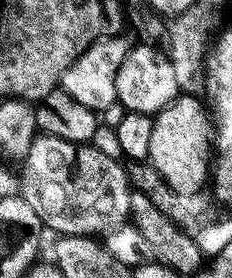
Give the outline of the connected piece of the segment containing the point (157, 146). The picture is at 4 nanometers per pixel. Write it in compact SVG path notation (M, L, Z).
M182 93L178 97L182 103L172 100L174 107L167 105L170 111L164 109L166 115L158 112L162 119L157 115L153 116L153 121L158 127L152 125L154 143L149 142L148 153L154 153L148 158L148 162L156 170L162 167L159 173L165 182L170 179L168 186L174 183L174 187L178 187L178 192L191 191L195 194L194 187L199 191L203 190L212 175L212 156L216 151L216 123L207 104L201 98L198 100L190 93Z

